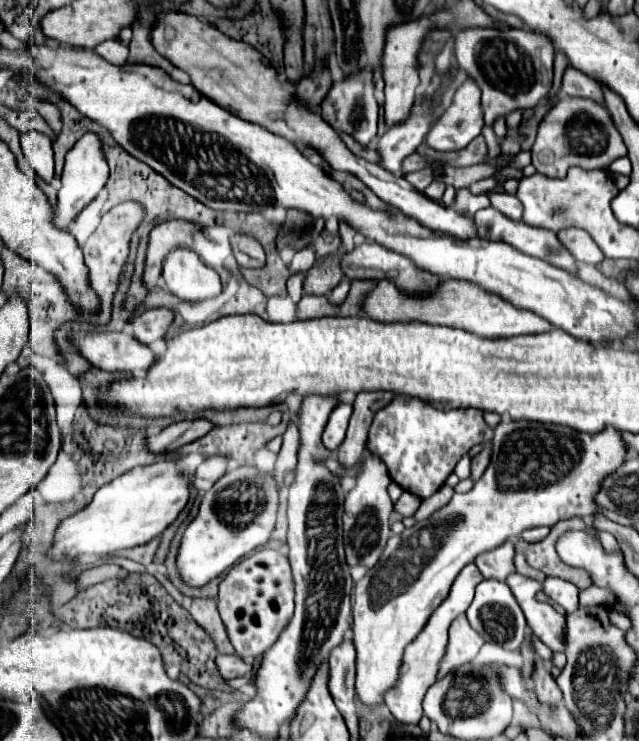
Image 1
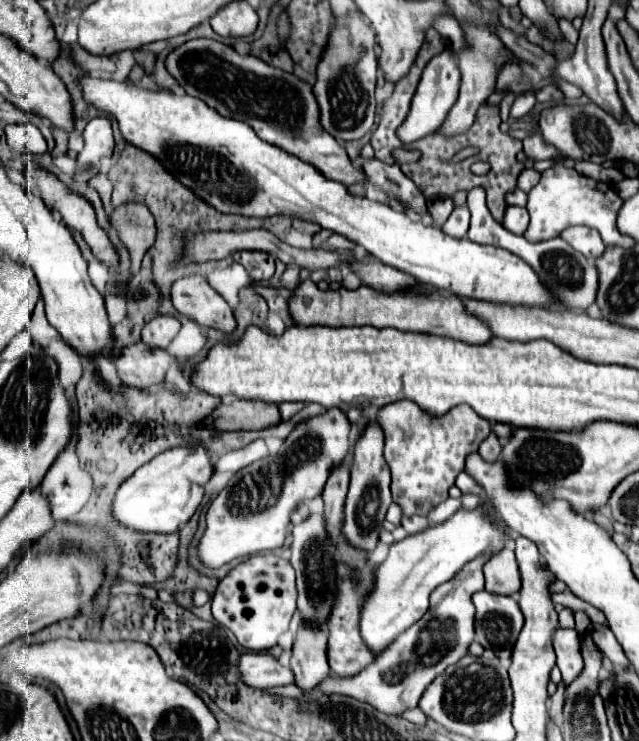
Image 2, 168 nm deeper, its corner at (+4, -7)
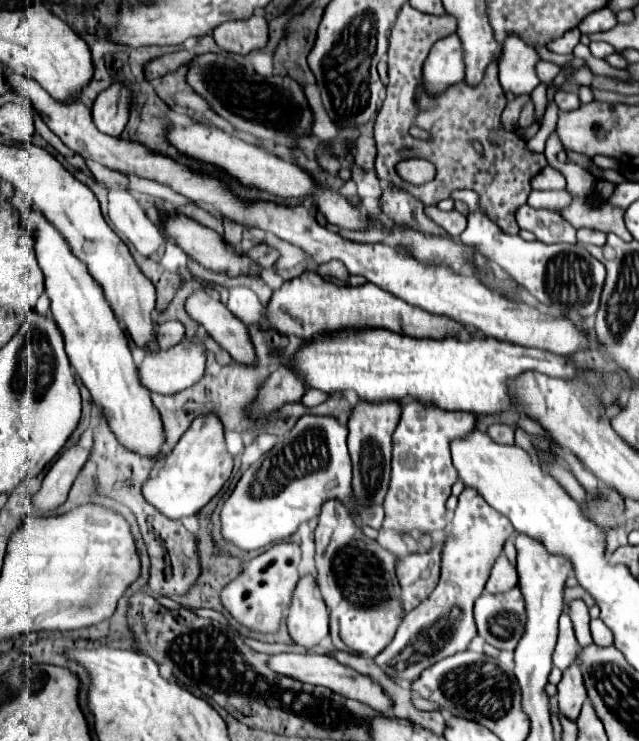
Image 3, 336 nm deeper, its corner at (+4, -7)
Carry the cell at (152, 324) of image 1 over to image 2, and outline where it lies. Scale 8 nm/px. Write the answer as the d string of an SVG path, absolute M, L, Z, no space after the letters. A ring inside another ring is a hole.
M157 316L143 328L143 342L153 348L167 348L177 336L181 322L175 316Z

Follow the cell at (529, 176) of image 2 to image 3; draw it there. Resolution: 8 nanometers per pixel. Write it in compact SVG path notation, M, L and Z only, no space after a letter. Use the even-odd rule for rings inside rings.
M545 166L533 180L531 180L533 190L565 190L565 178L559 170Z

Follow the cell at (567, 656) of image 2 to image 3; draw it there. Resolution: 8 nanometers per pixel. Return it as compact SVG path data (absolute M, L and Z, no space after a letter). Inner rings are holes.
M573 660L571 666L563 672L563 678L557 684L557 690L559 690L557 700L559 700L561 712L571 720L575 720L579 716L583 702L587 700L587 690L581 676L581 664L577 664L577 660Z

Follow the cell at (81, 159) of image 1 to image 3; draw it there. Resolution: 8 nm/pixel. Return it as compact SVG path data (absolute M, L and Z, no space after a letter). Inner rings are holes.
M113 84L97 96L91 114L99 132L119 136L129 118L129 90L121 84Z

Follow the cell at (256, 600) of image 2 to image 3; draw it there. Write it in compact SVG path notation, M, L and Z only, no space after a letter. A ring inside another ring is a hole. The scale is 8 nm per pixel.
M291 542L273 544L269 550L249 560L243 566L241 574L221 590L221 604L225 612L229 612L241 626L245 626L251 632L275 634L281 626L281 620L287 616L293 598L293 588L299 580L299 560L301 550L297 544Z

